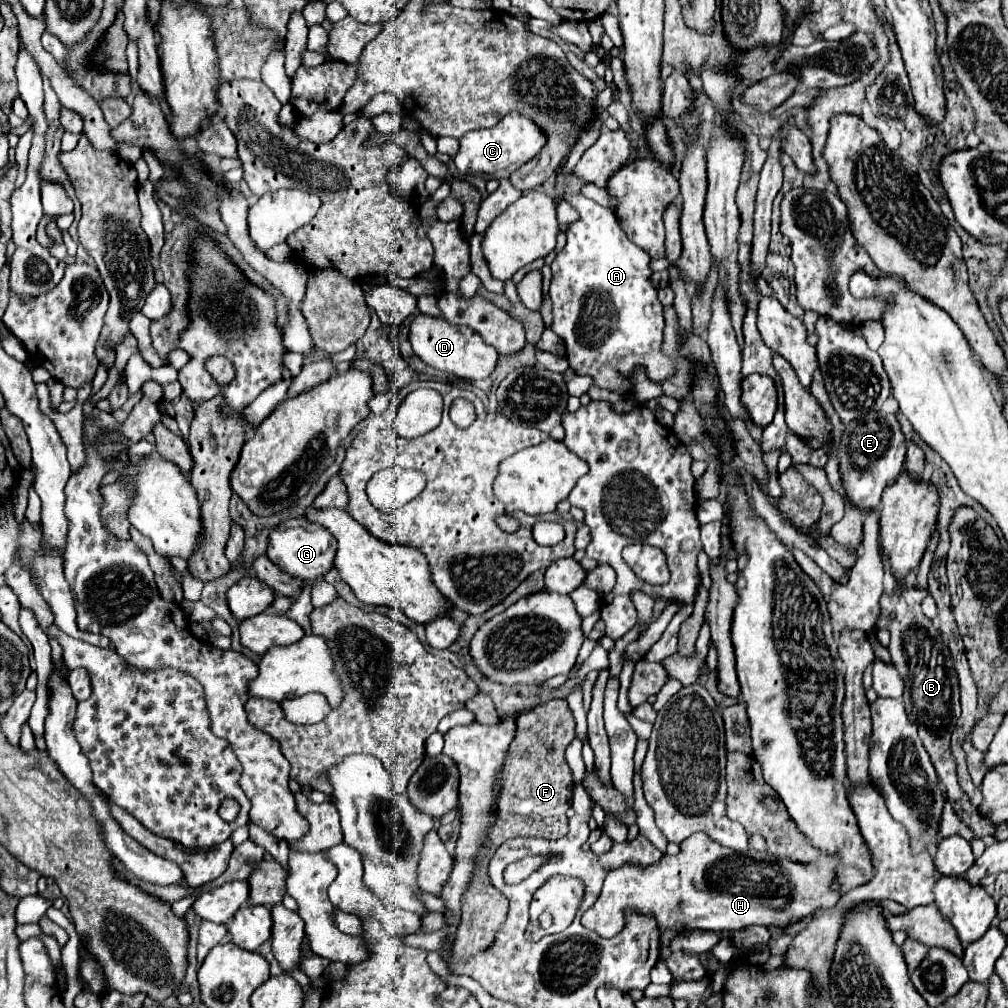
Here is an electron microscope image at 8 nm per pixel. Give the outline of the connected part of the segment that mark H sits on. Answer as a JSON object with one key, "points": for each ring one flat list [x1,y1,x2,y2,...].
{"points":[[697,833,689,837,689,841,681,843,679,855,671,857,665,855,653,869,649,867,635,867,623,865,621,869,607,875,603,883,603,891,597,903,583,913,581,925,595,931,601,937,613,937,625,925,625,907,631,907,639,913,651,913,657,917,659,929,709,929,709,931,735,931,745,929,751,925,765,925,765,927,789,927,801,921,811,919,821,909,831,909,839,901,839,893,831,889,833,883,833,865,837,861,827,855,819,855,809,863,797,863,787,857,777,857,769,851,735,851,709,841,705,833]]}

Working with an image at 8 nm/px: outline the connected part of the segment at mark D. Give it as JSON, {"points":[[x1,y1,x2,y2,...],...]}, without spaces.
{"points":[[423,313,415,315,409,325,409,341,411,341,413,353,423,363,427,363,433,369,461,377,465,381,485,379,493,373,493,369,497,365,497,351,491,345,487,345,485,341,481,341,481,337,473,329,461,327,461,325,451,325,441,317,431,317,431,315,423,315]]}

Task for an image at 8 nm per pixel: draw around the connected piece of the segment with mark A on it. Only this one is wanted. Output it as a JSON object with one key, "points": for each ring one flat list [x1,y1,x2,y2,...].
{"points":[[573,195,567,197,571,201,581,219,577,223,571,223,567,231,567,245,557,253,555,261,551,263,551,287,549,295,553,301,553,323,551,331,563,341,565,345,565,359,569,361,569,367,577,375,589,375,593,377,593,385,627,395,633,391,631,377,637,367,645,369,645,375,653,383,663,383,675,375,675,363,669,359,663,351,663,305,659,303,657,289,653,287,651,275,651,255,633,245,627,237,625,231,617,225,613,213,599,203,583,197,583,195]]}

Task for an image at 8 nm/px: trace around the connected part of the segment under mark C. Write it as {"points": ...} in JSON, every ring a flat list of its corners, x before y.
{"points":[[509,113,491,129,475,129,459,139,459,151,453,157,461,173,473,173,485,179,507,179,515,169,531,161,547,143,545,133,529,117,521,113]]}

